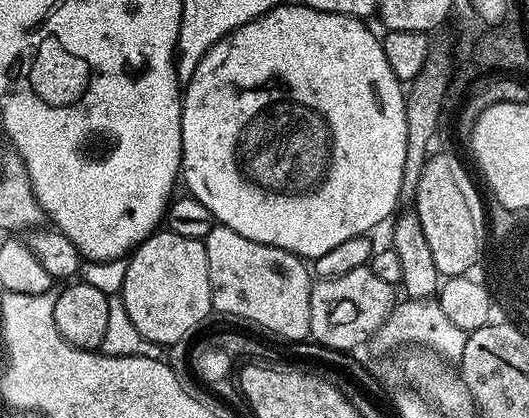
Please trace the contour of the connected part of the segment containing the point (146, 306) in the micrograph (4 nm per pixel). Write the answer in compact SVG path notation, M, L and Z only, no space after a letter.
M168 230L154 232L128 257L127 274L119 295L143 338L168 346L191 337L213 312L205 241L183 238L183 234Z

